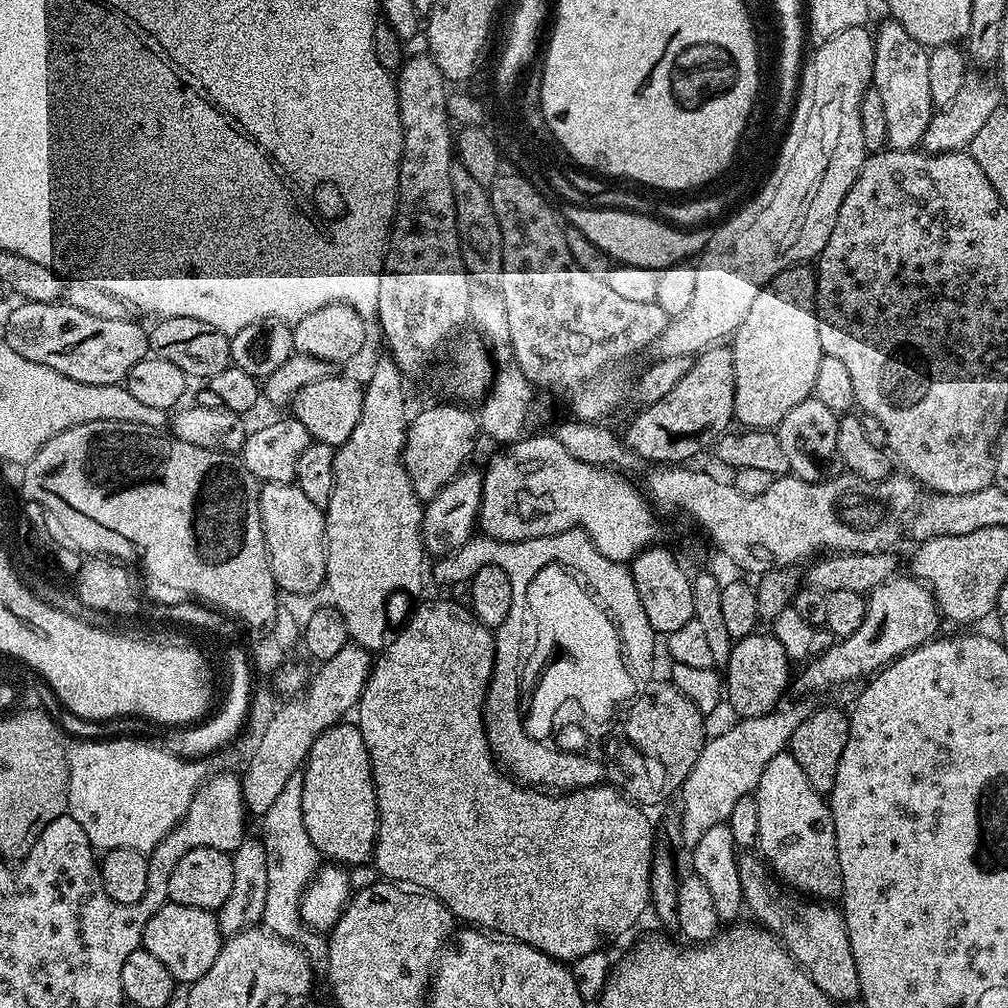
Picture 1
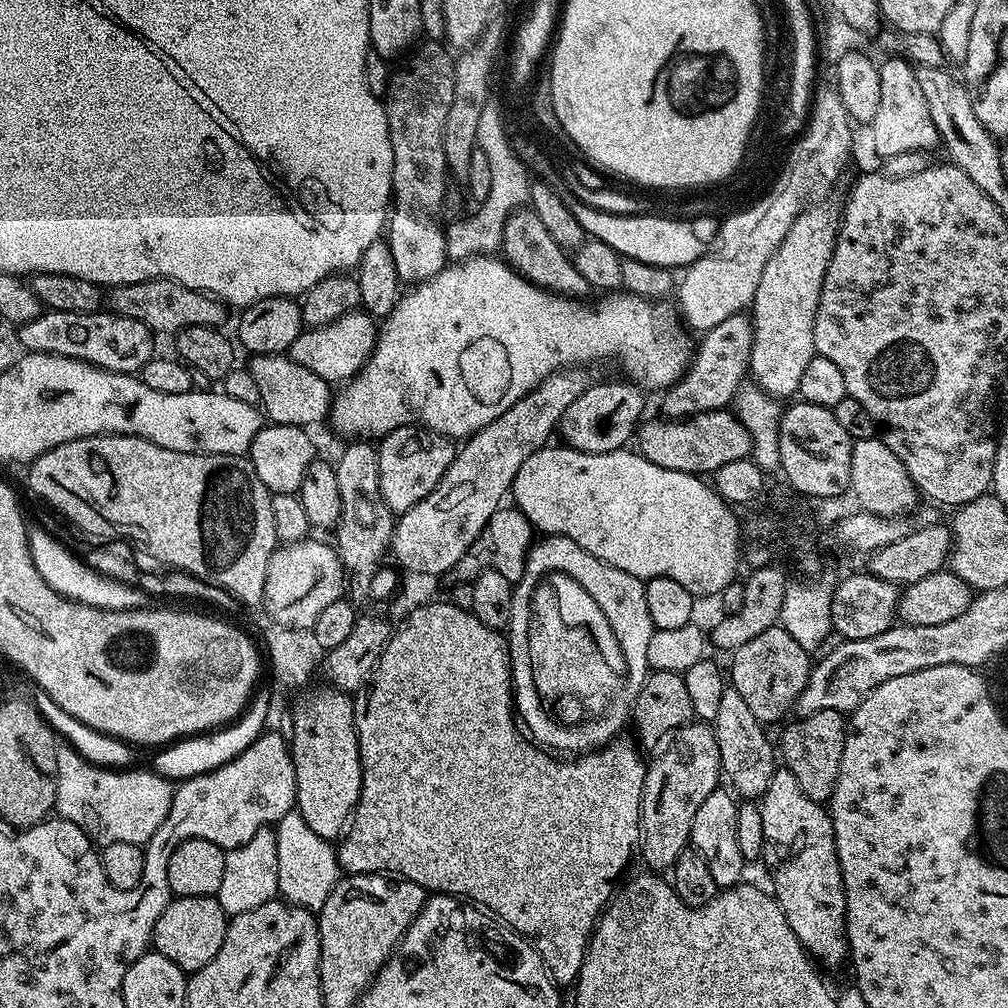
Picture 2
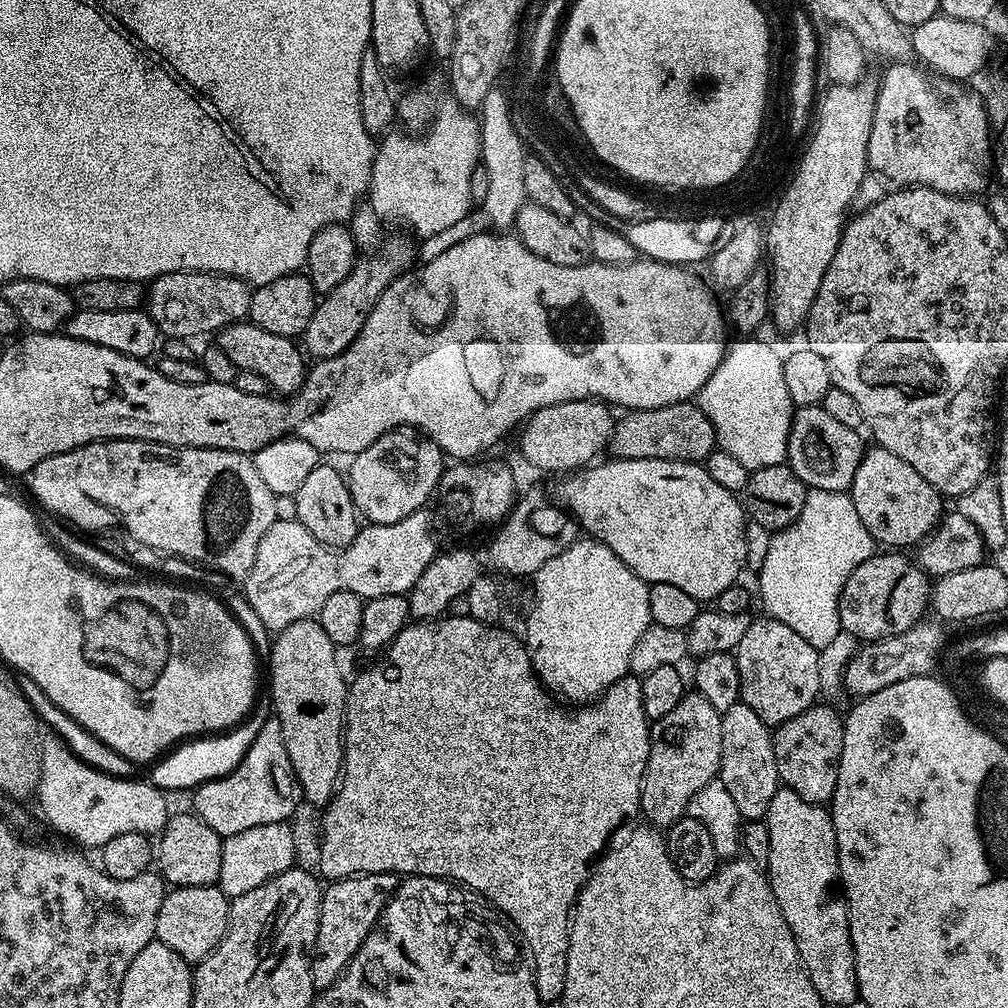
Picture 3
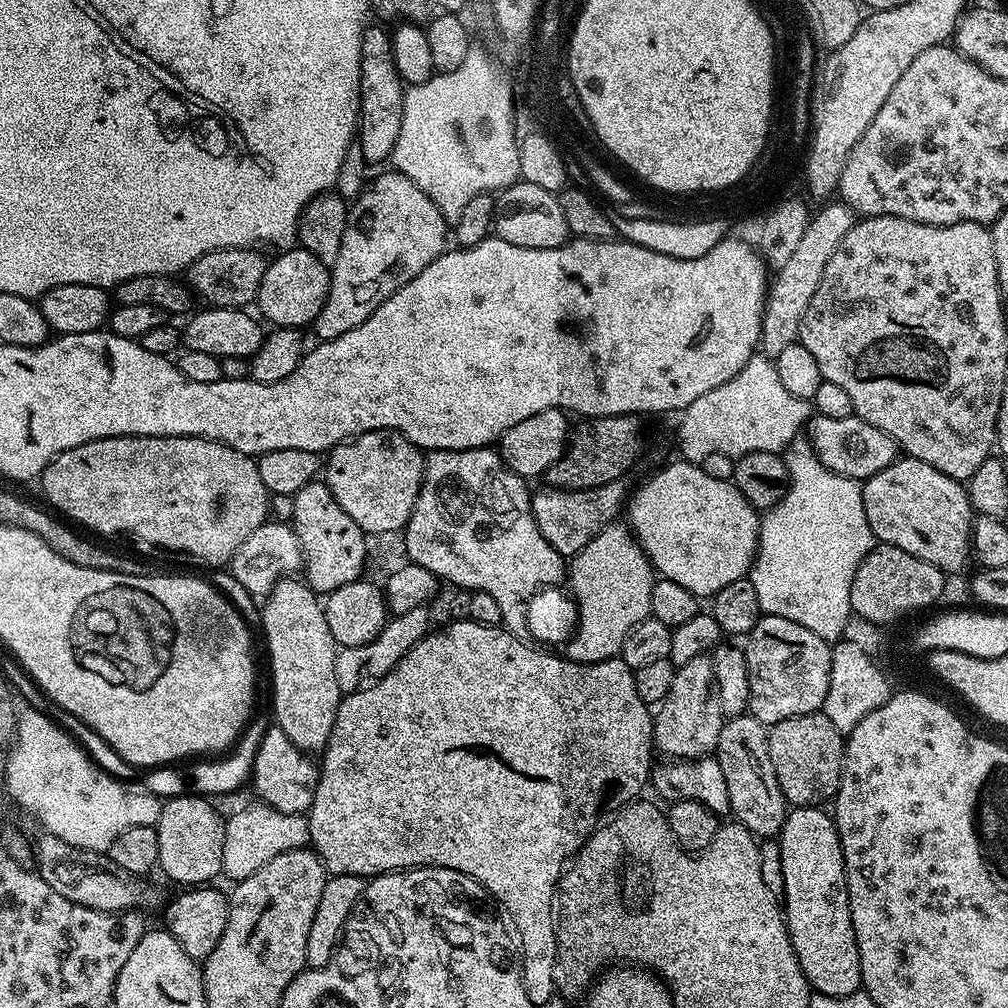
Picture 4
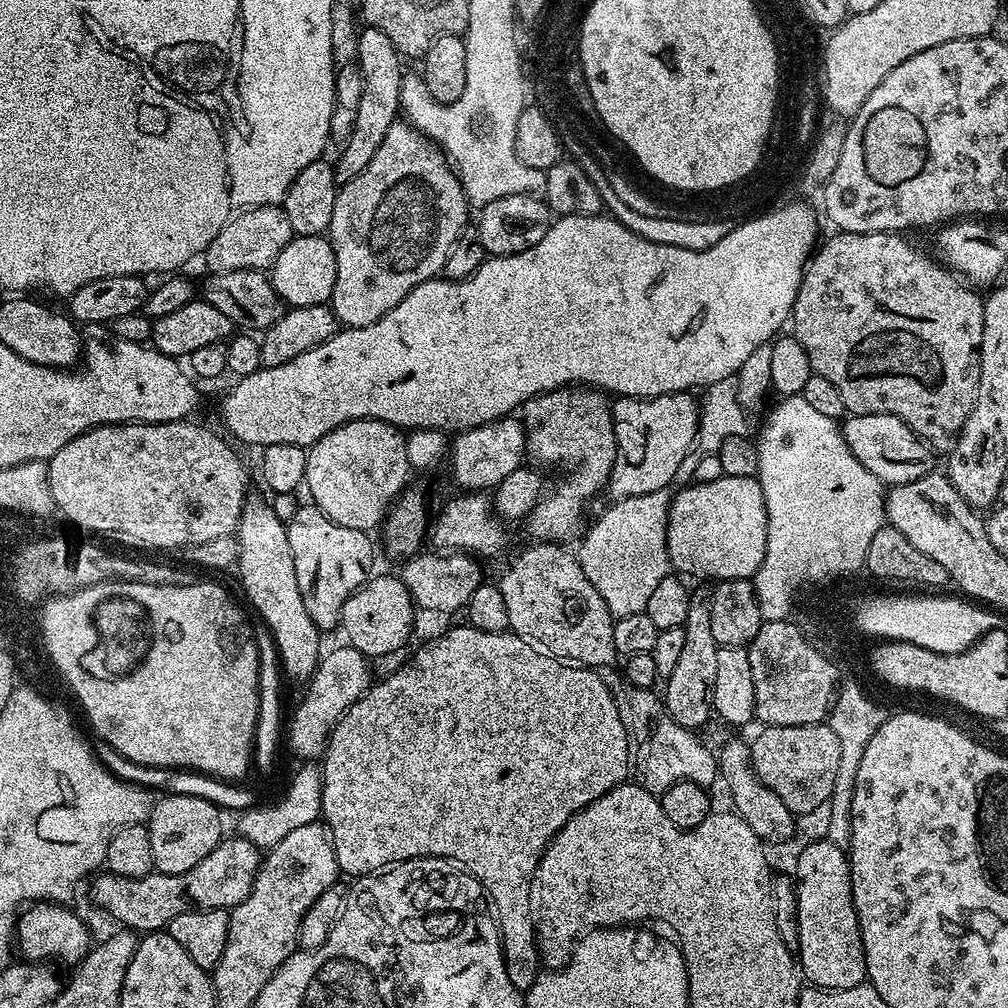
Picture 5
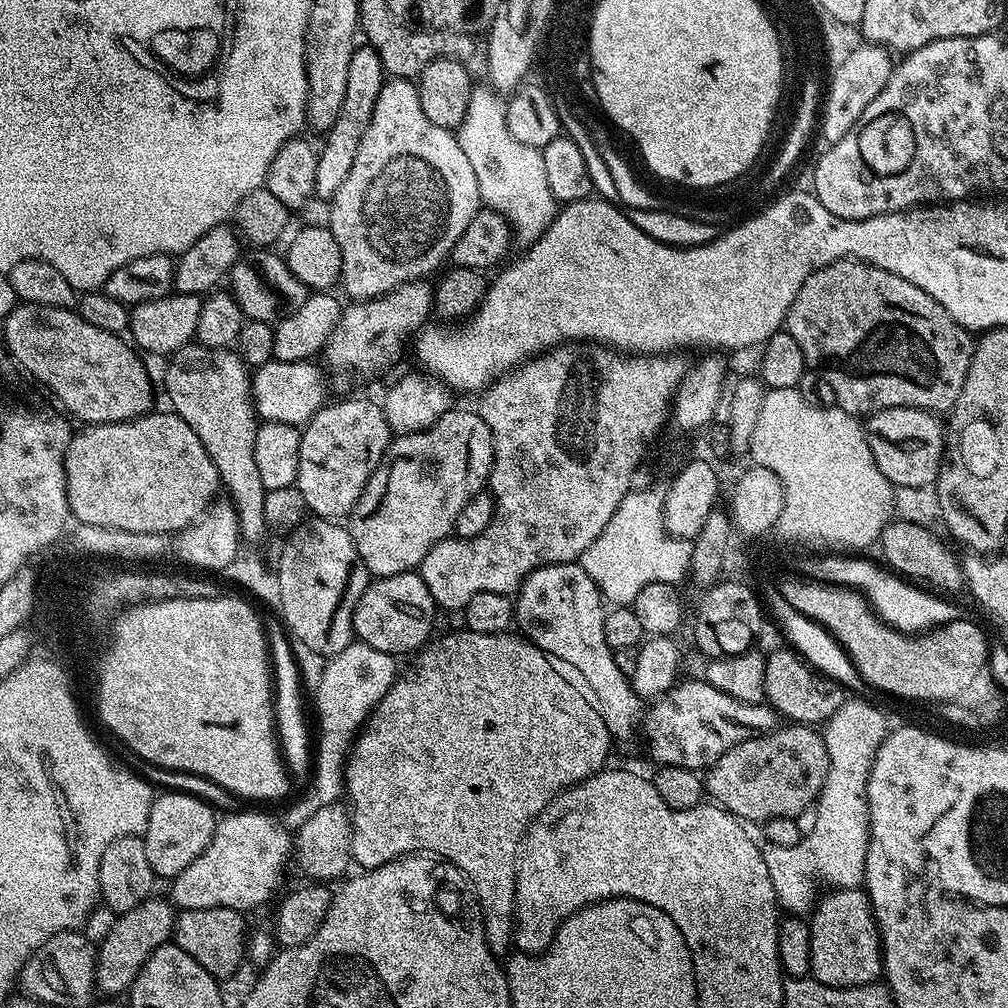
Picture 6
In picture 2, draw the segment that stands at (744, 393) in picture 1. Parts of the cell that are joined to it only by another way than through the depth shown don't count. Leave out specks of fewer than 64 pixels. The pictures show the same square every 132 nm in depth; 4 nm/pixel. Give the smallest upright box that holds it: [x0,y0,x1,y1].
[750,207,837,398]

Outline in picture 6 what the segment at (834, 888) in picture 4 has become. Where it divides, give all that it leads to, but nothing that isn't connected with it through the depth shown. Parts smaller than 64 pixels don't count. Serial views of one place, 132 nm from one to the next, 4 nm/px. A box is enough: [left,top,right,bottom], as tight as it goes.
[810,888,882,988]

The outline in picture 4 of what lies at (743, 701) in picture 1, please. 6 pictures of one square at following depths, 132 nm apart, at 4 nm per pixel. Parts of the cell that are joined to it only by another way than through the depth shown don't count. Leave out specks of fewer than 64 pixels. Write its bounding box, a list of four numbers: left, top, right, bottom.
[743,615,832,726]

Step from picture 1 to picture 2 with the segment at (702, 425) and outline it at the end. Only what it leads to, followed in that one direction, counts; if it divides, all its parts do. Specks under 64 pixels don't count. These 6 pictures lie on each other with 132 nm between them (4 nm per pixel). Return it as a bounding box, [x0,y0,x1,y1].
[663,311,754,420]

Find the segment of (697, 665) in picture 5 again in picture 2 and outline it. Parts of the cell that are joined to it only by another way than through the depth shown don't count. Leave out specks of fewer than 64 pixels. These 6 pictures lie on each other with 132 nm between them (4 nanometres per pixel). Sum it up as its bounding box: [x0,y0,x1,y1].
[640,722,722,872]

